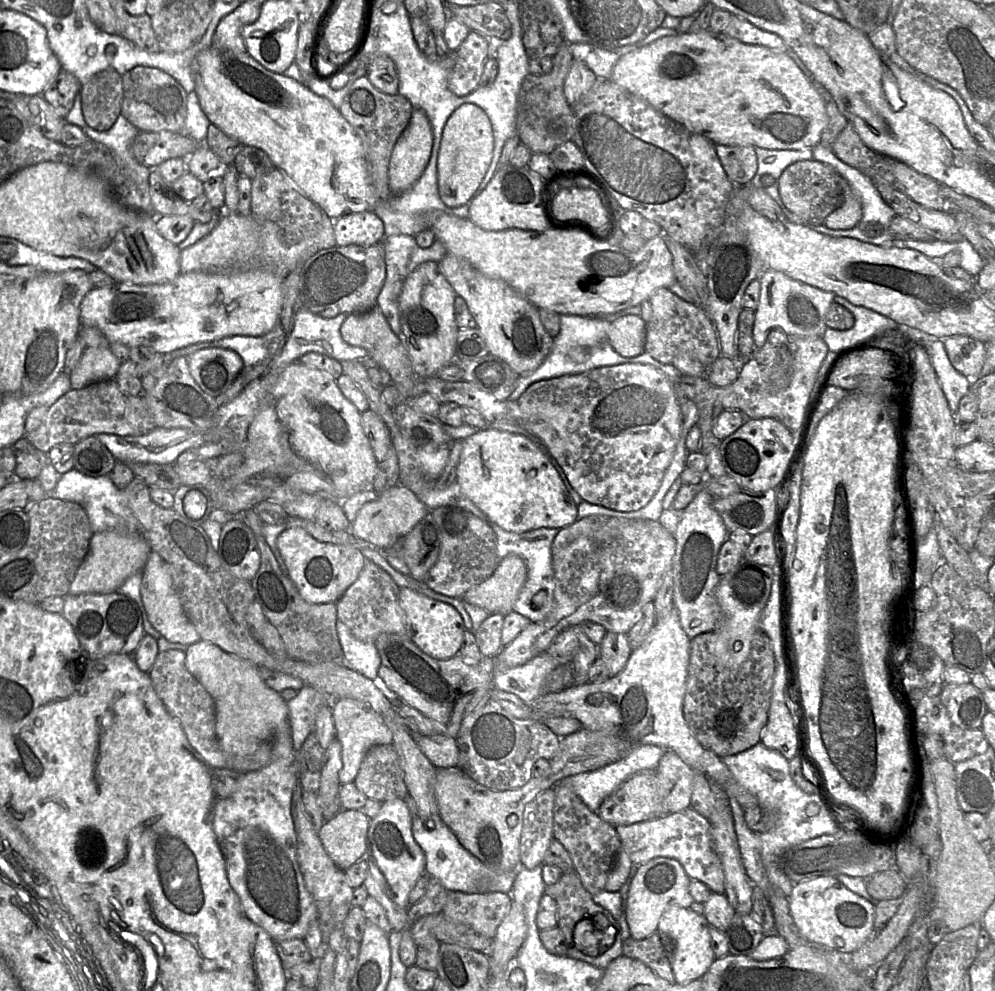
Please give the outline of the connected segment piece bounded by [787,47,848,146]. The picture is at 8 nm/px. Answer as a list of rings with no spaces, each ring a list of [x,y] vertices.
[[[788,47],[787,55],[795,62],[798,68],[802,71],[805,77],[813,85],[814,89],[821,96],[826,113],[828,116],[828,123],[821,135],[820,144],[831,146],[831,144],[836,140],[838,135],[846,127],[848,121],[840,113],[834,99],[831,97],[830,93],[813,77],[812,73],[807,69],[807,67],[802,63],[800,58]]]

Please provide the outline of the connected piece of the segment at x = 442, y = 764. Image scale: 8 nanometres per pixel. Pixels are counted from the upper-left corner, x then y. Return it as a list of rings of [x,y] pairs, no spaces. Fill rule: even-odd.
[[[437,733],[430,736],[421,735],[416,743],[437,769],[458,766],[456,738]]]

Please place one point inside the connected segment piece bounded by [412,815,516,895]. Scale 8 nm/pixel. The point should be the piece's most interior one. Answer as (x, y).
(447, 860)

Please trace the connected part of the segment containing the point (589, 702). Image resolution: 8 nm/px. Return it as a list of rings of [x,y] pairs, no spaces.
[[[674,608],[669,617],[658,620],[645,641],[632,650],[627,664],[619,674],[603,682],[577,682],[555,693],[543,693],[530,705],[532,717],[570,716],[580,721],[582,726],[589,730],[610,734],[625,747],[650,744],[672,750],[694,772],[705,774],[720,786],[727,794],[727,798],[734,797],[743,809],[754,807],[758,805],[755,795],[736,782],[719,756],[697,741],[684,719],[683,703],[690,661],[690,641],[691,639],[681,627],[679,613]]]

